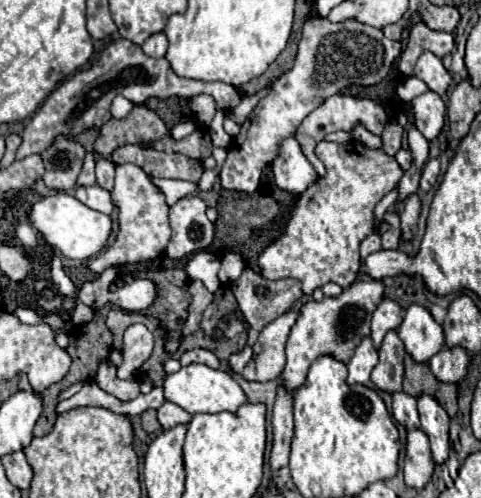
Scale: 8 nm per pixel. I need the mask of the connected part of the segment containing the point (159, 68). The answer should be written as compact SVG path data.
M120 38L118 42L110 44L104 52L98 64L94 64L90 70L82 70L78 74L74 74L72 78L68 78L66 82L62 82L48 98L46 102L40 106L40 110L32 116L32 120L28 122L28 126L24 128L22 134L22 146L16 152L16 158L24 158L30 154L40 154L44 148L48 148L48 144L52 142L52 136L58 136L60 132L64 132L66 136L76 136L80 134L84 128L96 128L102 126L104 122L110 120L110 112L108 106L112 102L114 96L124 96L134 104L142 104L148 98L156 96L156 98L172 98L172 96L180 96L180 98L194 98L198 94L208 94L216 100L216 108L230 112L234 110L242 96L238 92L238 88L234 88L232 84L224 84L224 82L202 82L202 80L188 80L188 78L180 78L168 64L166 58L150 58L146 56L138 44Z

